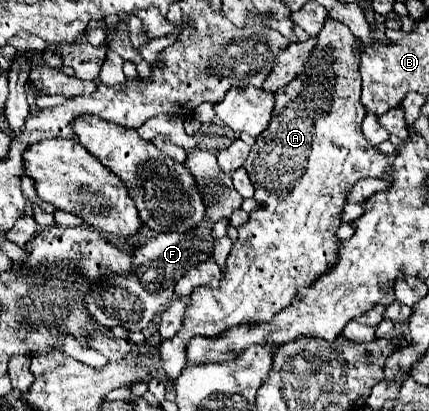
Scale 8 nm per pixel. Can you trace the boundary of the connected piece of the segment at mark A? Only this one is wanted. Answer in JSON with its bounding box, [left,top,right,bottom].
[158,19,390,383]

